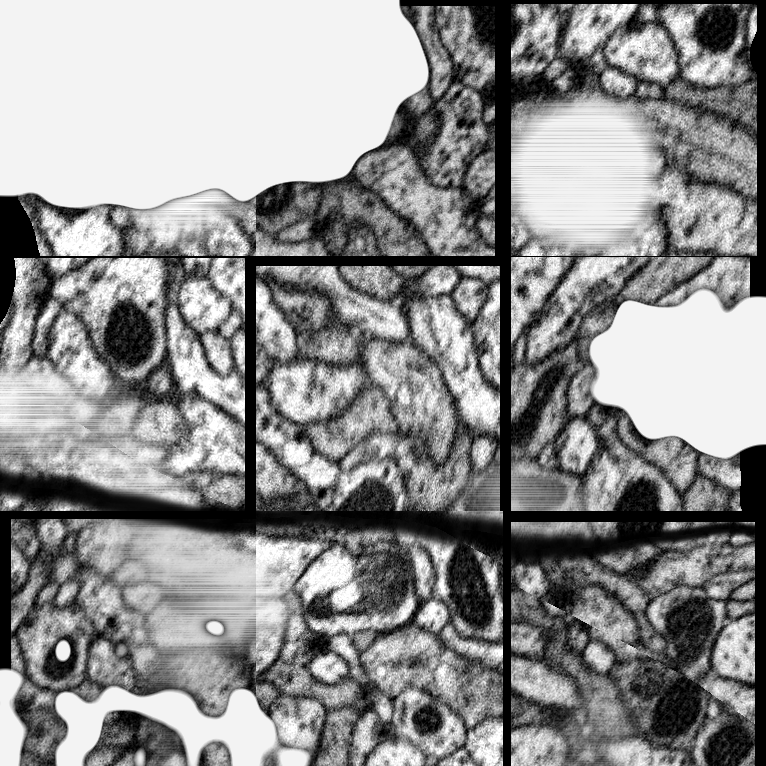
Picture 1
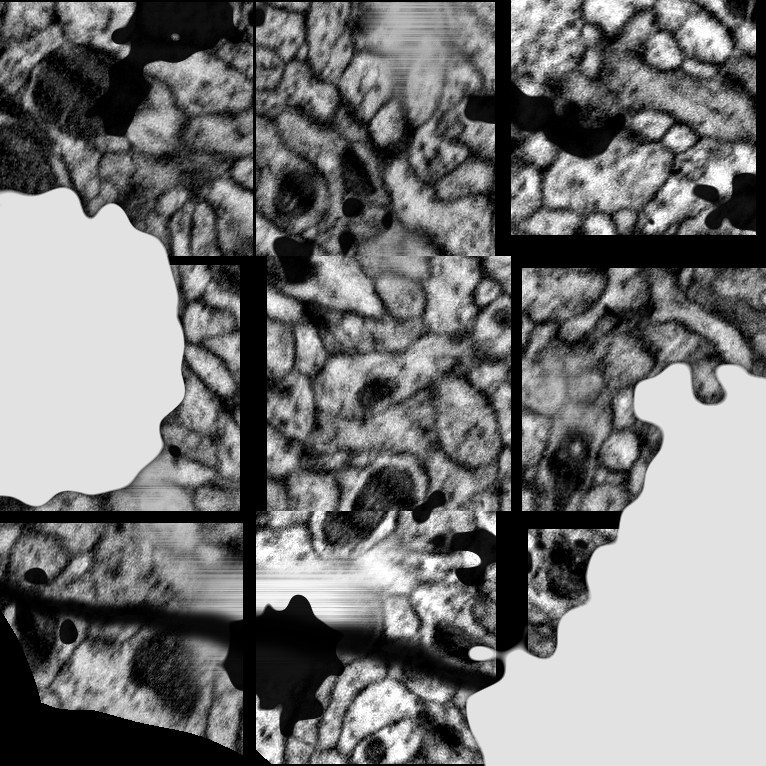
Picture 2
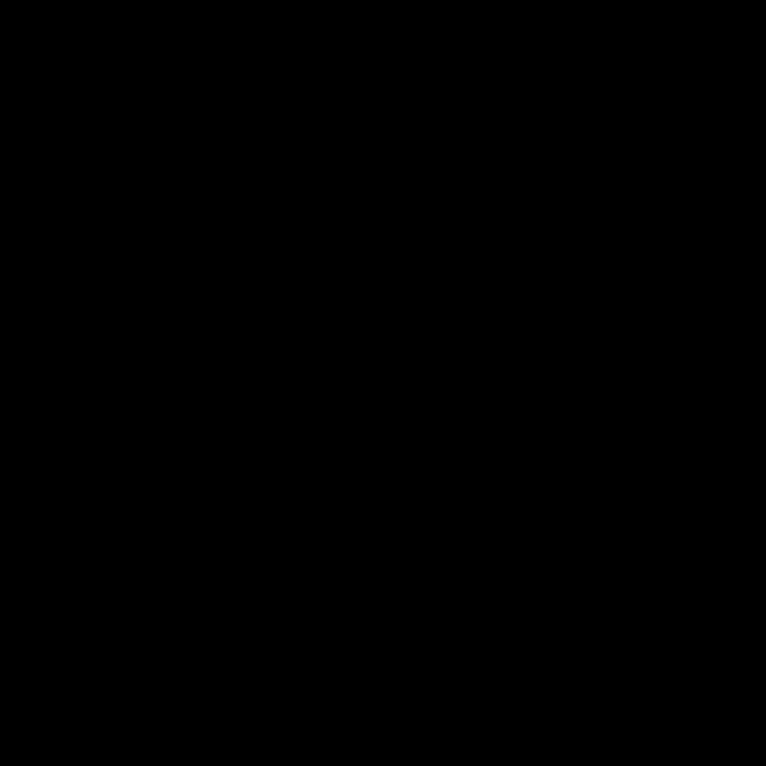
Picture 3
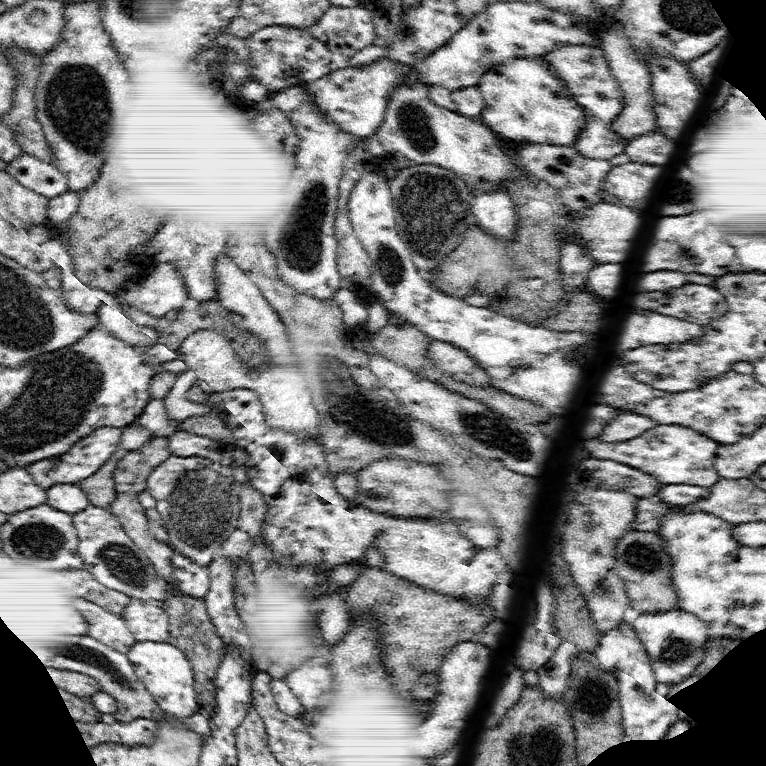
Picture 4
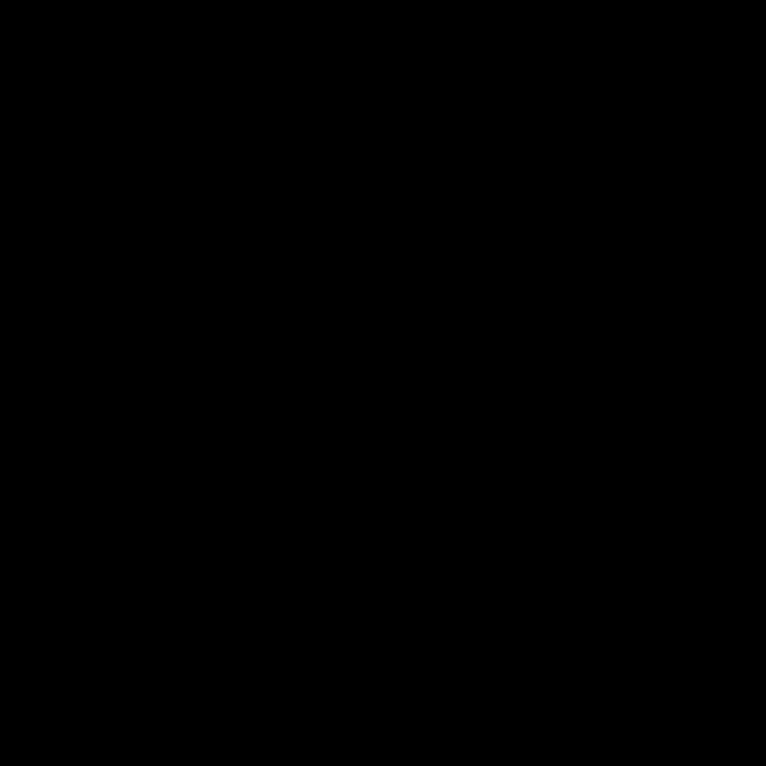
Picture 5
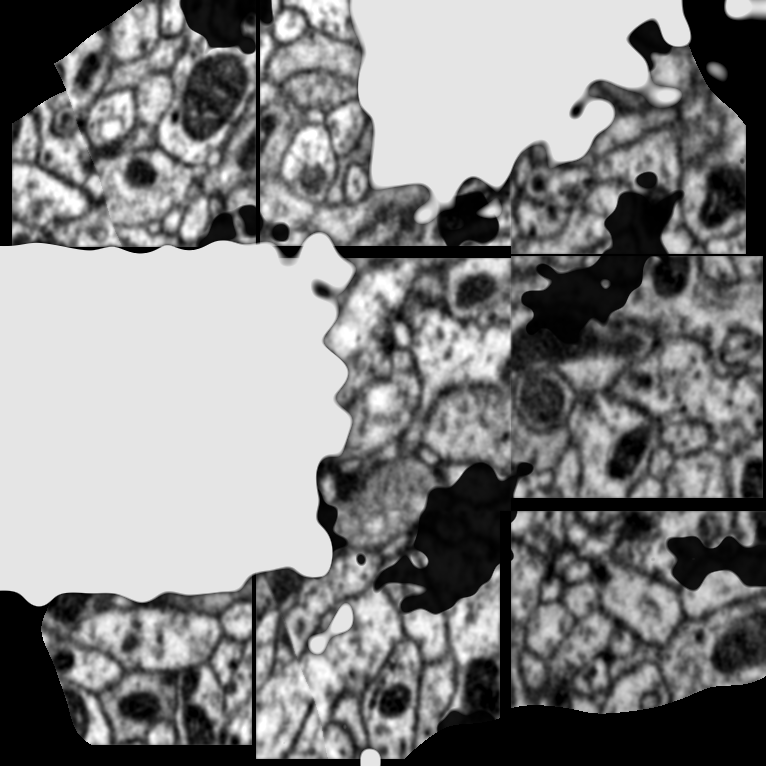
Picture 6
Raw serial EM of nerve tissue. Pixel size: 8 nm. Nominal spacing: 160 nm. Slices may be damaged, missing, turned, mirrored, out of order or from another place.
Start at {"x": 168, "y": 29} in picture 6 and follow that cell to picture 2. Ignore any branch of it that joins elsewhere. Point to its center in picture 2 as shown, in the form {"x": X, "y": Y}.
{"x": 397, "y": 745}

